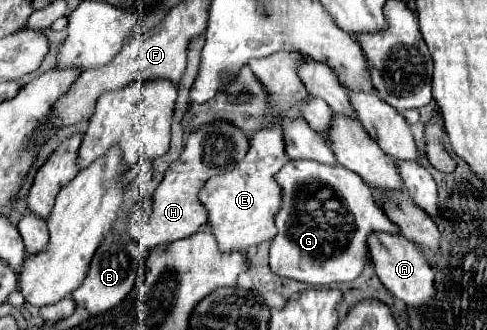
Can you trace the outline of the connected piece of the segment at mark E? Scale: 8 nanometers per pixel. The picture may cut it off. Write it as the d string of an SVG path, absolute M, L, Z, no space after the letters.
M265 127L253 135L249 151L241 163L235 163L231 171L215 175L205 183L203 191L199 193L199 203L207 209L207 227L213 229L221 253L245 253L249 247L275 237L277 229L273 217L281 207L281 189L273 175L287 161L289 157L285 155L281 127Z

